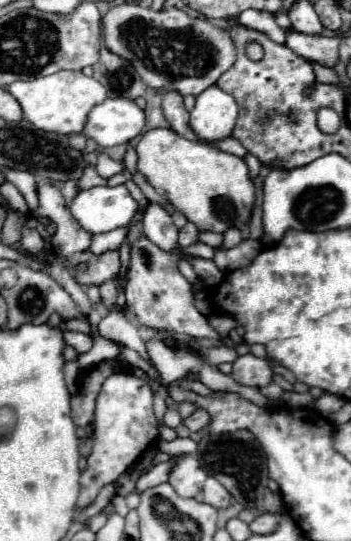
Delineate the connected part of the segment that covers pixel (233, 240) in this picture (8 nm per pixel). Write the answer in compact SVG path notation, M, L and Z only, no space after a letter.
M232 227L232 229L228 229L228 231L224 233L224 241L222 241L222 247L220 247L220 249L232 249L232 247L240 245L240 241L242 241L240 231L238 231L236 227Z

